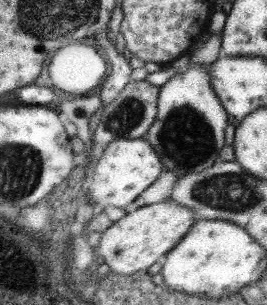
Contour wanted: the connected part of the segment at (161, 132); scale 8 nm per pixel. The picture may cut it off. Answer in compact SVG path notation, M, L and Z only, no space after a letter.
M191 62L186 72L181 72L170 78L159 90L158 113L151 128L146 132L145 139L157 152L163 168L167 172L175 172L177 178L185 174L201 172L209 166L213 166L219 160L219 152L225 146L225 129L229 124L227 111L223 108L221 100L213 92L211 76L209 76L209 64Z

